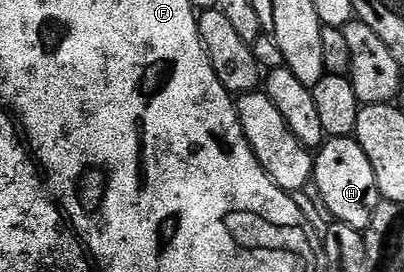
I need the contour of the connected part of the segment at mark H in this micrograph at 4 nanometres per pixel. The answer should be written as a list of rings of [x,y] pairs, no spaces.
[[[332,138],[322,143],[314,160],[314,177],[312,185],[320,188],[320,196],[328,208],[331,219],[343,222],[352,228],[365,232],[370,227],[370,221],[380,201],[378,185],[376,184],[376,172],[372,172],[372,164],[368,156],[364,156],[364,148],[360,148],[357,138]]]

